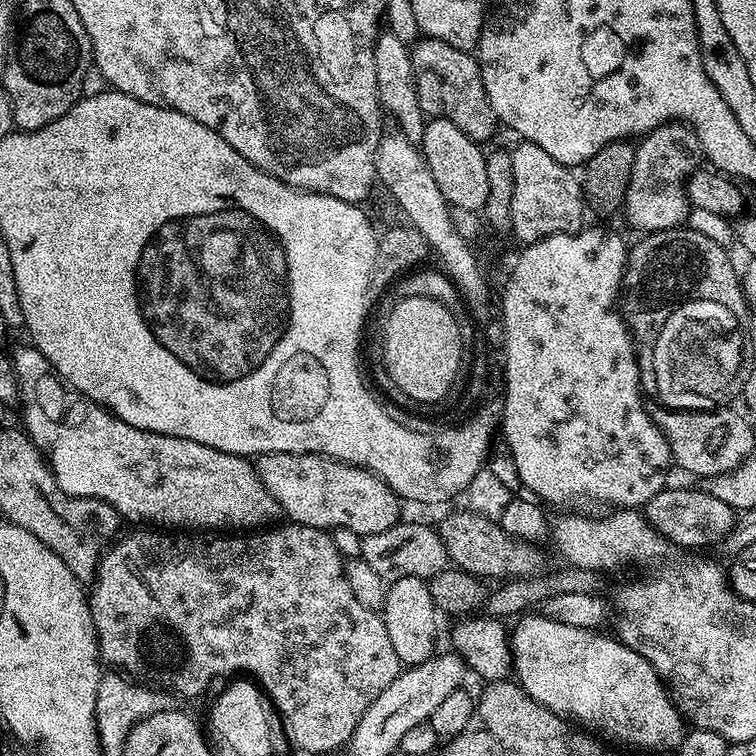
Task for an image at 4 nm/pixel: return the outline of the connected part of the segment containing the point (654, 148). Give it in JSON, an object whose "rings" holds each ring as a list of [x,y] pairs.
{"rings":[[[684,122],[659,124],[636,144],[634,170],[630,174],[630,186],[622,212],[637,228],[637,233],[661,232],[667,228],[679,228],[688,219],[690,205],[686,187],[689,176],[701,167],[702,153],[698,138]]]}

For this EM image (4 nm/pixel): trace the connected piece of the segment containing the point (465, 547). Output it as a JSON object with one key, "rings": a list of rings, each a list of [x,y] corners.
{"rings":[[[465,510],[452,512],[441,524],[438,531],[448,551],[448,559],[462,571],[471,572],[479,578],[497,576],[497,581],[523,580],[543,573],[544,556],[539,547],[527,544],[502,530],[499,522],[479,513]]]}

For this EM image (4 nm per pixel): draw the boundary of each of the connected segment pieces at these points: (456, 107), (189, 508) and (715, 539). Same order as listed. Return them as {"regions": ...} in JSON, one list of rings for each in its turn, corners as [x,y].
{"regions":[[[[420,38],[411,45],[412,65],[414,66],[414,82],[418,90],[418,102],[422,106],[425,117],[437,120],[449,120],[462,130],[471,140],[485,142],[498,129],[498,121],[490,106],[490,98],[486,98],[486,86],[482,82],[479,59],[472,52],[463,52],[454,46],[446,46],[446,42]]],[[[24,342],[21,348],[11,349],[10,363],[12,374],[16,378],[16,390],[18,393],[19,407],[24,407],[23,431],[28,433],[32,443],[40,449],[41,453],[46,454],[49,468],[52,470],[52,477],[58,482],[58,486],[68,496],[78,498],[94,498],[106,502],[114,511],[119,512],[125,521],[128,520],[149,520],[149,525],[163,526],[168,530],[264,530],[269,526],[275,525],[281,519],[282,513],[274,494],[262,486],[262,482],[256,473],[256,465],[249,457],[235,456],[226,454],[222,450],[214,450],[214,446],[202,446],[202,442],[190,442],[186,438],[177,436],[163,436],[157,432],[147,432],[138,430],[126,422],[122,422],[113,412],[96,404],[90,398],[86,398],[81,392],[68,387],[56,371],[50,366],[48,359],[41,352],[32,347],[31,343]]],[[[666,486],[658,494],[654,494],[654,498],[650,498],[650,502],[644,504],[642,515],[659,536],[666,538],[669,544],[680,549],[708,548],[711,544],[719,545],[724,536],[730,534],[730,530],[735,526],[738,512],[737,509],[726,506],[726,502],[714,498],[714,494],[710,494],[703,487],[672,488],[672,486]]]]}

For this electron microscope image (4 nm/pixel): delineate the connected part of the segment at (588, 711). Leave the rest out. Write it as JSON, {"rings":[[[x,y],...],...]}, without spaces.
{"rings":[[[543,614],[521,615],[519,619],[515,621],[515,624],[516,629],[513,627],[510,632],[514,680],[515,683],[519,684],[522,690],[526,690],[526,694],[530,694],[530,698],[534,698],[534,702],[538,702],[542,706],[546,706],[554,714],[563,716],[569,721],[580,722],[576,720],[584,720],[585,725],[583,724],[583,727],[585,729],[599,734],[605,741],[611,742],[616,746],[621,746],[620,744],[629,744],[632,748],[653,748],[656,752],[668,752],[671,748],[672,751],[679,749],[686,731],[686,721],[684,717],[680,715],[676,705],[673,704],[672,697],[668,695],[668,690],[664,681],[660,679],[660,675],[658,675],[654,670],[654,666],[650,666],[650,662],[646,662],[646,658],[642,658],[642,654],[638,654],[634,650],[630,650],[630,646],[626,646],[615,635],[603,636],[605,633],[600,630],[579,628],[578,626],[566,626],[566,622],[552,620]]]}

